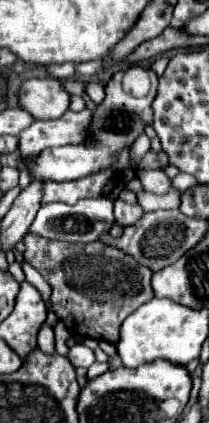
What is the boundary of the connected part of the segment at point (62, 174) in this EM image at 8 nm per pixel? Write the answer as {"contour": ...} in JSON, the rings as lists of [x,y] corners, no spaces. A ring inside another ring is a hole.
{"contour":[[[123,70],[115,72],[111,76],[111,80],[105,86],[105,100],[95,108],[93,112],[93,124],[91,124],[91,134],[93,134],[93,142],[87,146],[63,146],[63,148],[49,148],[43,150],[39,156],[31,156],[27,160],[23,160],[25,168],[31,172],[33,180],[43,180],[43,182],[65,182],[65,180],[77,180],[83,176],[89,176],[91,172],[97,172],[101,168],[105,168],[107,164],[113,162],[115,154],[119,152],[119,148],[125,148],[129,144],[135,142],[135,138],[143,132],[145,124],[149,124],[153,120],[153,110],[151,110],[151,102],[157,94],[157,74],[153,70],[149,70],[151,76],[151,90],[147,96],[143,98],[133,98],[129,94],[123,92],[121,88],[121,78],[123,78]]]}

